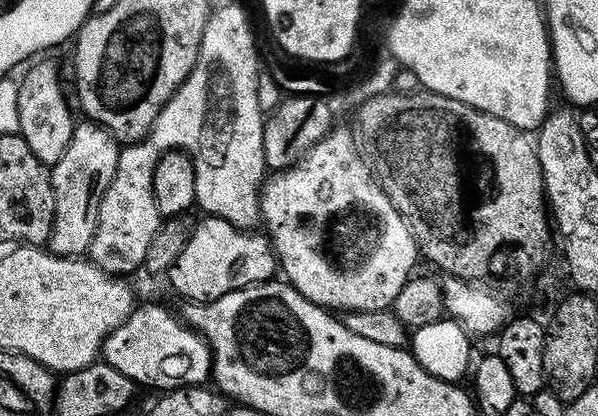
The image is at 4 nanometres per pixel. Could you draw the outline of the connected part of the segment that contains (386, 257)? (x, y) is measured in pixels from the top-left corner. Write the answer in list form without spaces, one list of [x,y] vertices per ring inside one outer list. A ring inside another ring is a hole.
[[[329,130],[326,137],[295,164],[269,173],[260,191],[260,216],[282,274],[284,270],[283,277],[316,306],[332,312],[387,310],[413,277],[412,269],[418,259],[416,237],[380,187],[369,163],[367,166],[360,159],[348,130]]]

